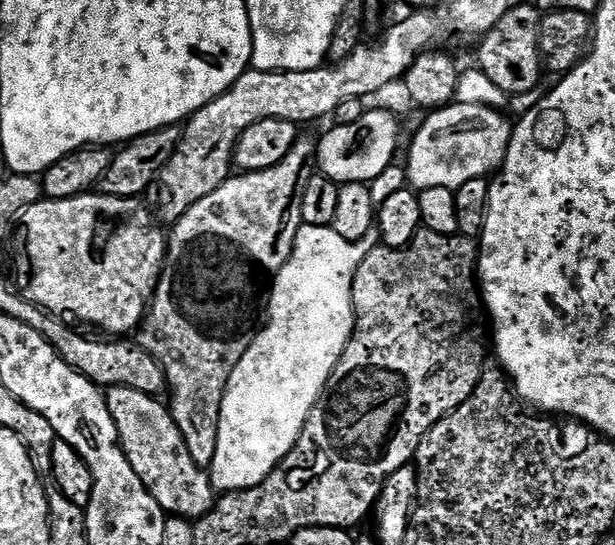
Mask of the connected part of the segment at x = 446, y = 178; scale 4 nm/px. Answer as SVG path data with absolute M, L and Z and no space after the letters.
M454 102L430 115L433 116L422 125L413 143L413 156L409 159L410 188L418 192L427 189L457 191L484 175L500 172L505 166L515 127L501 116L500 110Z

